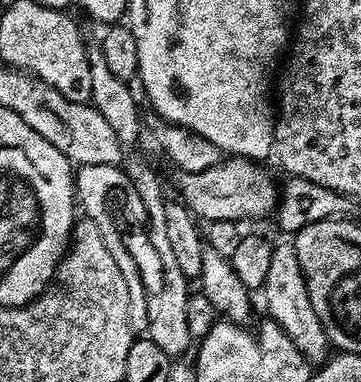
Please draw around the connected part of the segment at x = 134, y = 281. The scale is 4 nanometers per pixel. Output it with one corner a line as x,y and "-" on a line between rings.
108,163
107,165
87,165
77,167
75,171
75,199
83,210
84,218
93,219
95,226
99,229
99,234
103,237
103,245
107,245
111,257
115,257
115,265
119,267
119,273
123,275
123,282
127,285
127,317
129,318
129,328
134,333
141,333
146,330
145,318
147,317
147,290
145,283
141,280
141,275
137,272
137,267
133,264
133,255
125,248
125,239
117,232
117,223
113,220
113,215
109,212
109,191
115,187
129,187
129,179
125,176
124,170
120,166

